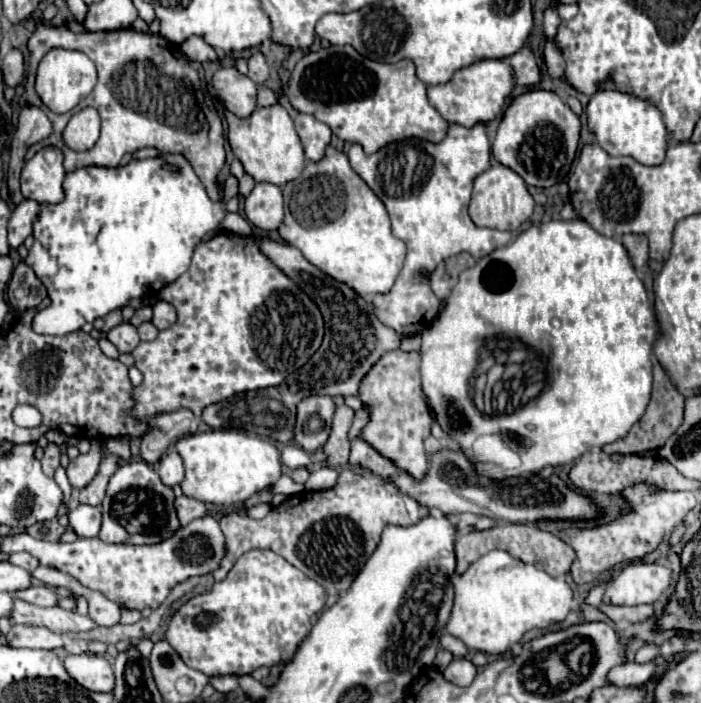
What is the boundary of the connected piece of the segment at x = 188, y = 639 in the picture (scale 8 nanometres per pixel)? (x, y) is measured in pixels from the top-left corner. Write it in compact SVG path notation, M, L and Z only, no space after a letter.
M252 549L236 561L222 583L214 583L214 589L210 593L190 599L176 611L168 625L166 641L176 649L176 653L180 653L182 661L188 667L198 669L208 677L248 675L258 667L272 667L290 661L312 627L312 615L316 615L324 607L324 599L324 587L308 579L280 555L268 549Z

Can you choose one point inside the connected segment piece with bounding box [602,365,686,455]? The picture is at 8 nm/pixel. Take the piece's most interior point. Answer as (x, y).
(665, 414)

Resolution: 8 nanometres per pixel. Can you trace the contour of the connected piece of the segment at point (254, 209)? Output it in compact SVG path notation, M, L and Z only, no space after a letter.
M256 183L252 193L244 201L244 213L254 227L262 231L276 231L284 219L280 187L272 183Z

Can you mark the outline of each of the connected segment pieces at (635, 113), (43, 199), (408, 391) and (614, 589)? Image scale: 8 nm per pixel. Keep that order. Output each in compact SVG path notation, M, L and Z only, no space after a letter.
M602 89L596 95L592 95L586 107L586 117L588 129L594 133L598 145L608 155L634 157L642 165L660 165L664 161L668 133L662 123L660 111L652 107L648 101L642 101L638 97L614 89Z
M50 147L50 161L46 159L46 149L38 151L26 165L22 167L22 195L26 199L34 199L38 203L60 203L64 199L62 181L62 151Z
M400 349L384 353L380 361L364 375L358 389L358 399L370 415L360 439L372 445L380 455L390 459L398 469L406 471L416 481L428 473L424 441L430 437L434 417L426 405L426 395L420 385L420 353L404 353Z
M632 563L610 579L604 603L644 605L654 603L670 585L670 569L654 563Z

